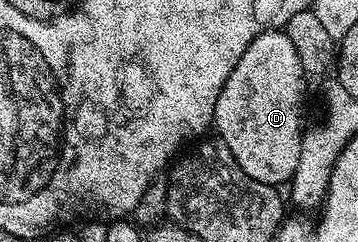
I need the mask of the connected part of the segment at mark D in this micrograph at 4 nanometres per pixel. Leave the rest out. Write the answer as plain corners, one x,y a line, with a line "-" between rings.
271,30
261,32
248,46
248,50
244,50
244,58
236,62
232,74
228,74
228,82
224,82
224,90
220,90
213,127
218,128
217,135
223,144
230,146
230,151
238,157
239,164
259,180
282,186
296,170
304,135
302,107
306,104
306,79
308,73
302,67
301,56
296,52
292,38
288,38
285,31

